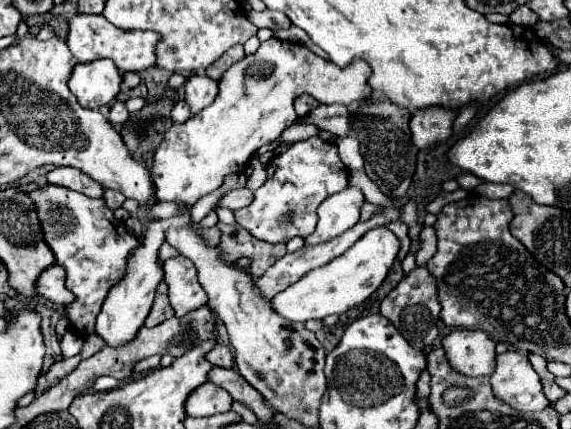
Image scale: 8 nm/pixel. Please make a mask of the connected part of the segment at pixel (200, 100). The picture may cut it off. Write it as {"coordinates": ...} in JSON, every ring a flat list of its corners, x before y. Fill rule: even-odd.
{"coordinates":[[197,73,185,83,185,103,191,109,191,115,199,113,207,105,213,103,217,95,217,81,211,81,207,75]]}

